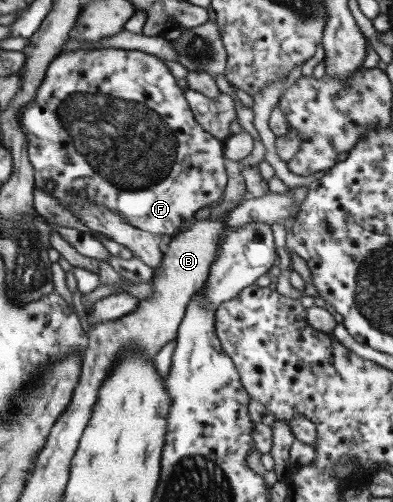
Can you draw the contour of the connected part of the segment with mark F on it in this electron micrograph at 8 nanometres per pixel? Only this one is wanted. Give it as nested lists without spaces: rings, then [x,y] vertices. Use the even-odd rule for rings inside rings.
[[[92,49],[77,50],[73,53],[57,54],[57,57],[49,64],[46,74],[42,78],[37,93],[31,102],[22,107],[19,115],[21,132],[25,134],[28,148],[28,159],[34,169],[35,188],[39,187],[51,194],[54,198],[71,210],[71,203],[75,199],[89,199],[97,205],[105,205],[111,211],[123,217],[127,223],[141,230],[153,233],[156,236],[169,234],[175,236],[187,230],[193,222],[193,216],[201,208],[210,206],[221,198],[226,184],[227,174],[224,166],[224,143],[209,134],[195,119],[188,103],[184,98],[184,89],[179,87],[177,80],[168,70],[165,61],[153,54],[143,53],[137,50],[124,49]],[[47,181],[55,181],[55,188],[48,191]]]

